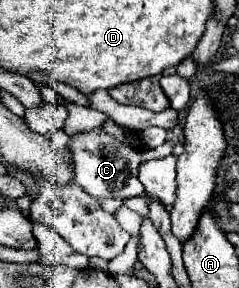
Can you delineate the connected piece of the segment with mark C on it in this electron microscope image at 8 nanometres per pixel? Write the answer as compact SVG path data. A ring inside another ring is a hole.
M93 128L89 132L79 132L71 136L69 150L73 152L75 160L75 182L89 192L93 198L131 198L143 194L143 184L137 178L137 166L149 158L151 154L139 154L137 150L121 144L117 138L107 134L103 128Z

